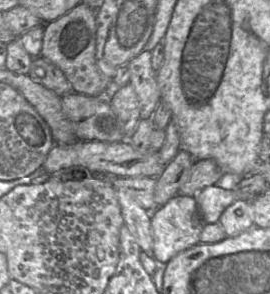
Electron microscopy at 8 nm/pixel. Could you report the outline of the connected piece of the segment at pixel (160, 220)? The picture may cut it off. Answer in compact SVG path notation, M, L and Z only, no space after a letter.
M178 194L164 206L158 207L151 212L154 259L159 264L167 264L178 253L200 243L204 225L195 197Z

